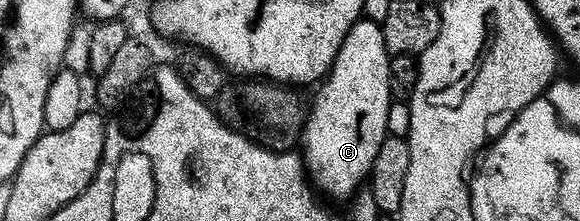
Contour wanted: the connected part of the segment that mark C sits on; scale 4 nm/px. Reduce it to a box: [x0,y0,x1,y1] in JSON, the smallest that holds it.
[303,19,391,201]

